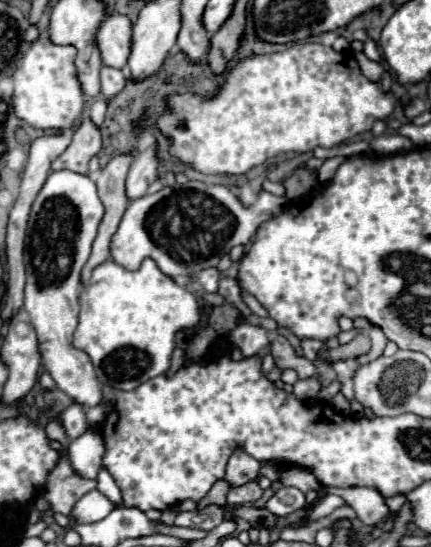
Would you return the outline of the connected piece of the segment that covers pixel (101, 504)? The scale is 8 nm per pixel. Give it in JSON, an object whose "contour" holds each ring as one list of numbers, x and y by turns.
{"contour":[[94,489,76,503,72,517,78,523,96,523,96,521,102,521,112,509,114,505,108,501,108,497,102,495,98,489]]}

